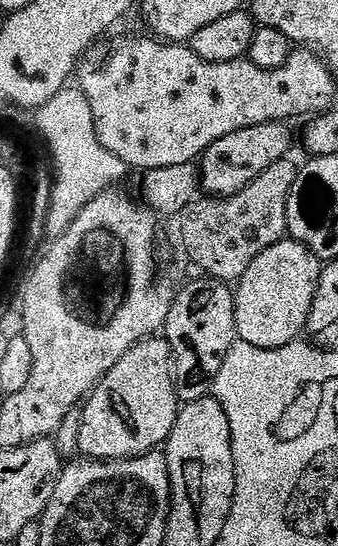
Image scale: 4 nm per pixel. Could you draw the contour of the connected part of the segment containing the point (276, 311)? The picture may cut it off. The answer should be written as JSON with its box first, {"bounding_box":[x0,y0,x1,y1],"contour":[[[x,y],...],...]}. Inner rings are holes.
{"bounding_box":[236,239,321,349],"contour":[[[283,239],[256,255],[252,267],[244,271],[236,285],[239,338],[251,349],[282,349],[295,344],[301,338],[298,336],[307,332],[306,324],[315,312],[314,299],[318,296],[321,274],[318,257],[298,241]]]}

